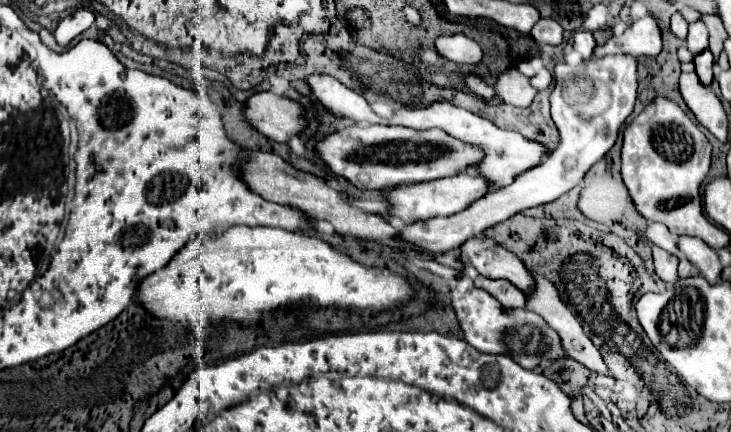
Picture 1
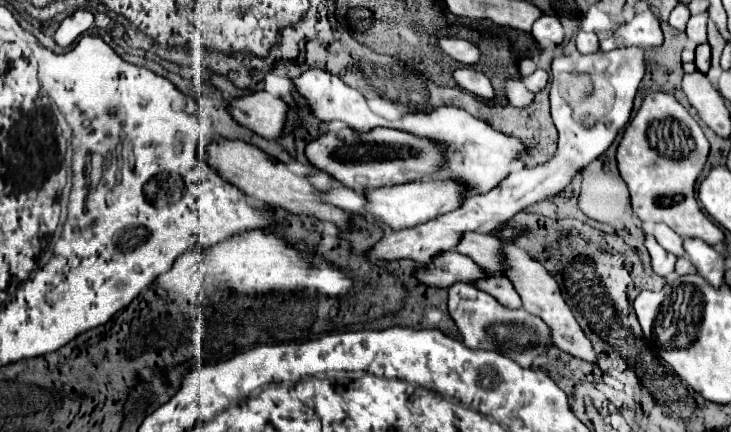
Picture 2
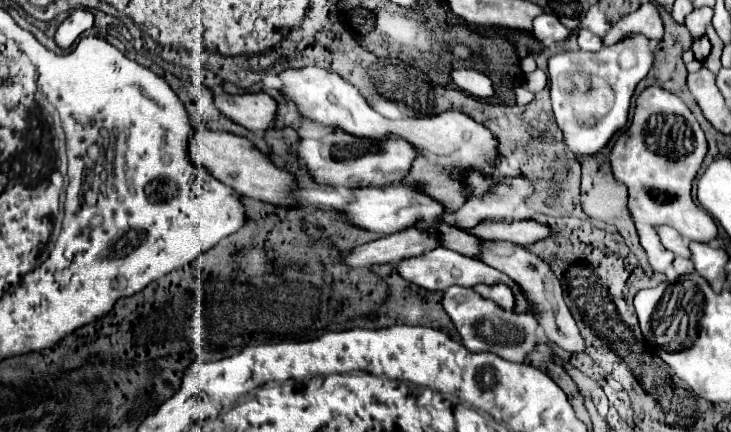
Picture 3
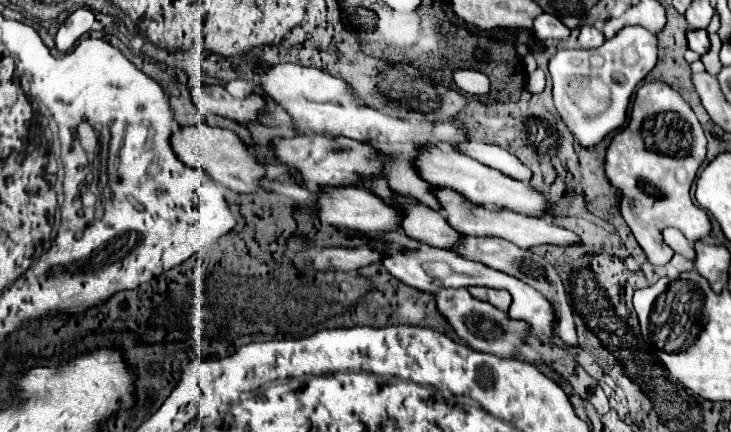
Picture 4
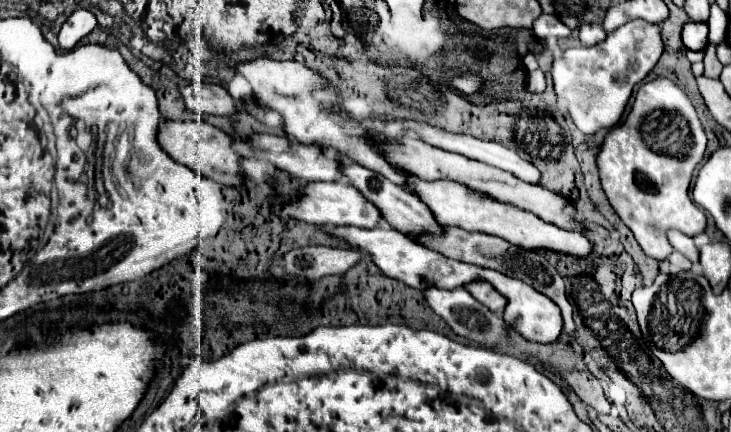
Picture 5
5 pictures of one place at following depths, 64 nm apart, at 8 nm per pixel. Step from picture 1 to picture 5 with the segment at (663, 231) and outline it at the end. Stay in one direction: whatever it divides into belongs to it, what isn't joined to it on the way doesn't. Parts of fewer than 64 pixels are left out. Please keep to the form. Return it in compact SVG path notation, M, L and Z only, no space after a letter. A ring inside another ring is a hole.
M670 230L668 232L668 240L674 246L674 250L682 252L692 264L698 264L698 248L694 246L694 240L692 238L688 238L686 234L682 234L678 230Z

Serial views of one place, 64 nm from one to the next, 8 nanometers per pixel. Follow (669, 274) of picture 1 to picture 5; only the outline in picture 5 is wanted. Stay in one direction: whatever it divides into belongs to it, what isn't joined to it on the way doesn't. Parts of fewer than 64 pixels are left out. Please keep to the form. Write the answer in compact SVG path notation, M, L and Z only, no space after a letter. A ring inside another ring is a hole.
M658 76L642 84L636 92L628 116L616 128L610 128L608 134L604 136L596 160L606 198L610 200L612 208L622 218L622 222L632 230L640 248L654 260L666 260L672 254L672 246L668 244L666 238L668 230L676 228L686 236L696 236L706 228L704 210L698 210L698 206L688 196L692 172L704 158L704 150L706 150L706 134L702 130L702 124L690 98L682 88L678 88L672 80L664 76Z

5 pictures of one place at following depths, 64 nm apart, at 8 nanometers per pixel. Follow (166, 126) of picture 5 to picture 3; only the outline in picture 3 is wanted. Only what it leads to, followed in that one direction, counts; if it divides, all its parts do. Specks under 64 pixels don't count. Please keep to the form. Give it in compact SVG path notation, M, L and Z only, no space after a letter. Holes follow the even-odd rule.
M196 128L192 132L194 136L188 142L188 156L190 160L210 172L214 178L224 182L226 186L234 188L238 194L256 198L262 202L278 204L278 206L292 206L294 200L294 178L290 172L274 166L264 154L256 150L256 146L236 134L220 132L220 130L208 130L208 128Z

